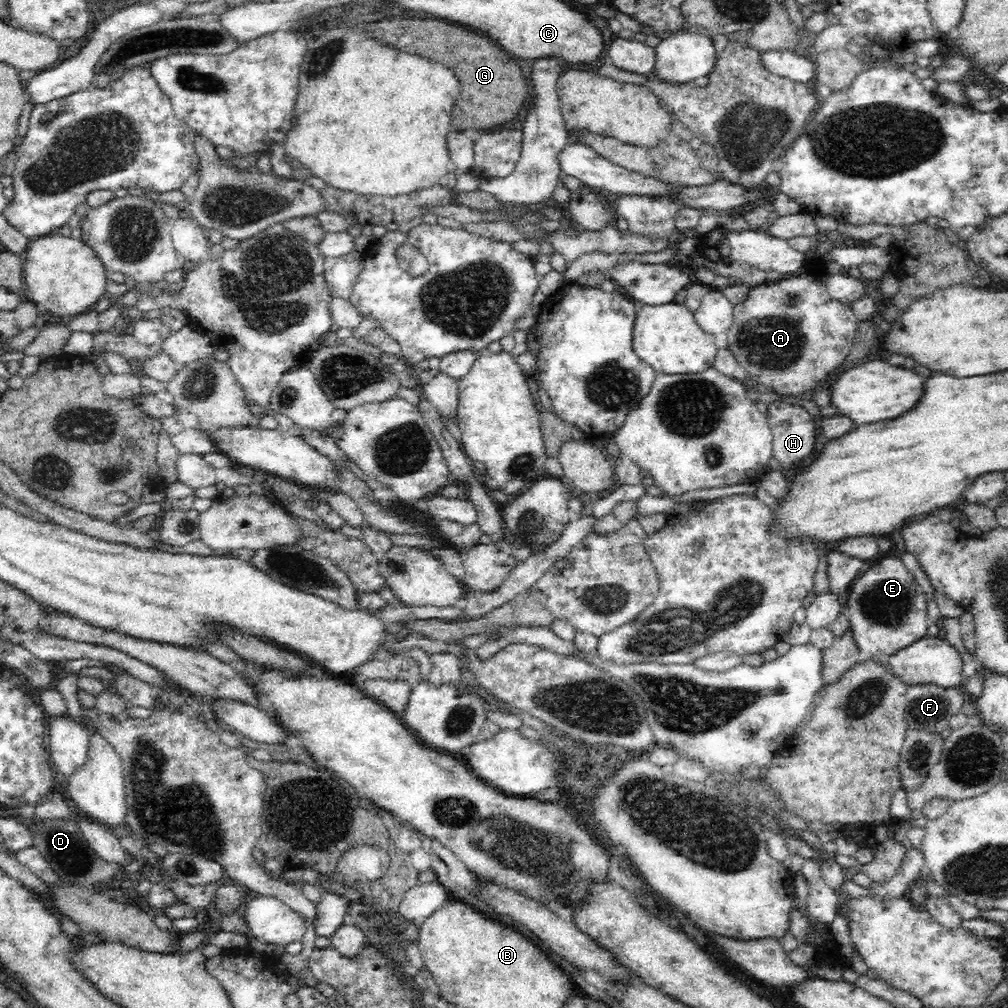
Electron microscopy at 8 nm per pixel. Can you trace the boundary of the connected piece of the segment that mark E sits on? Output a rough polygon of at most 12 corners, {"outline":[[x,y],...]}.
{"outline":[[899,556],[843,601],[860,663],[928,634],[928,597]]}

